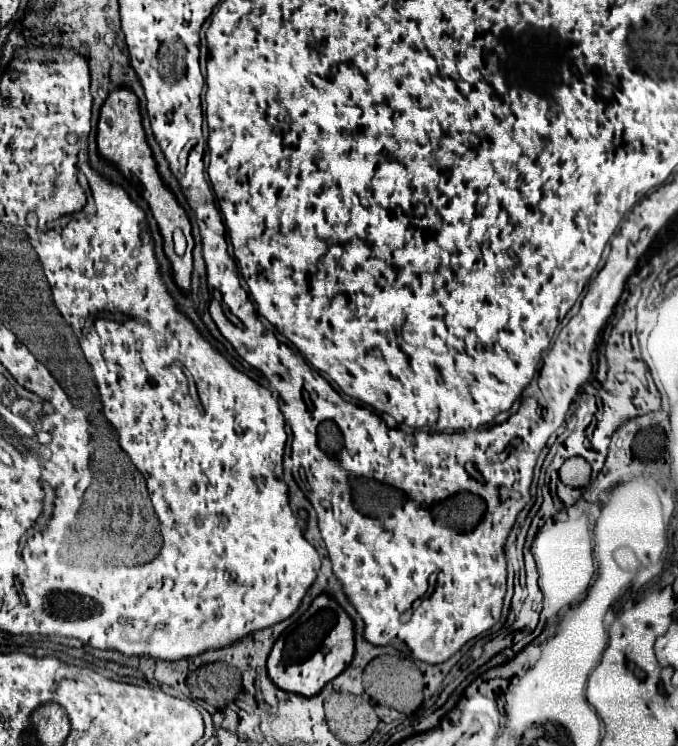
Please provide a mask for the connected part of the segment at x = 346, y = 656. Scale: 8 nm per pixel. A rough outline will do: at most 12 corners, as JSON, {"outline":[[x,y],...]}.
{"outline":[[317,597],[273,643],[267,675],[315,697],[351,663],[353,621]]}

